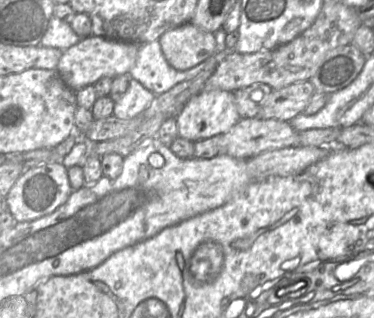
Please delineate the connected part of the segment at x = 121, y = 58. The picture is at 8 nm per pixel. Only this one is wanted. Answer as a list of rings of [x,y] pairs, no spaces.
[[[90,35],[63,51],[56,71],[68,87],[78,91],[88,85],[94,85],[103,77],[128,75],[136,62],[138,47],[138,44],[133,42]]]

